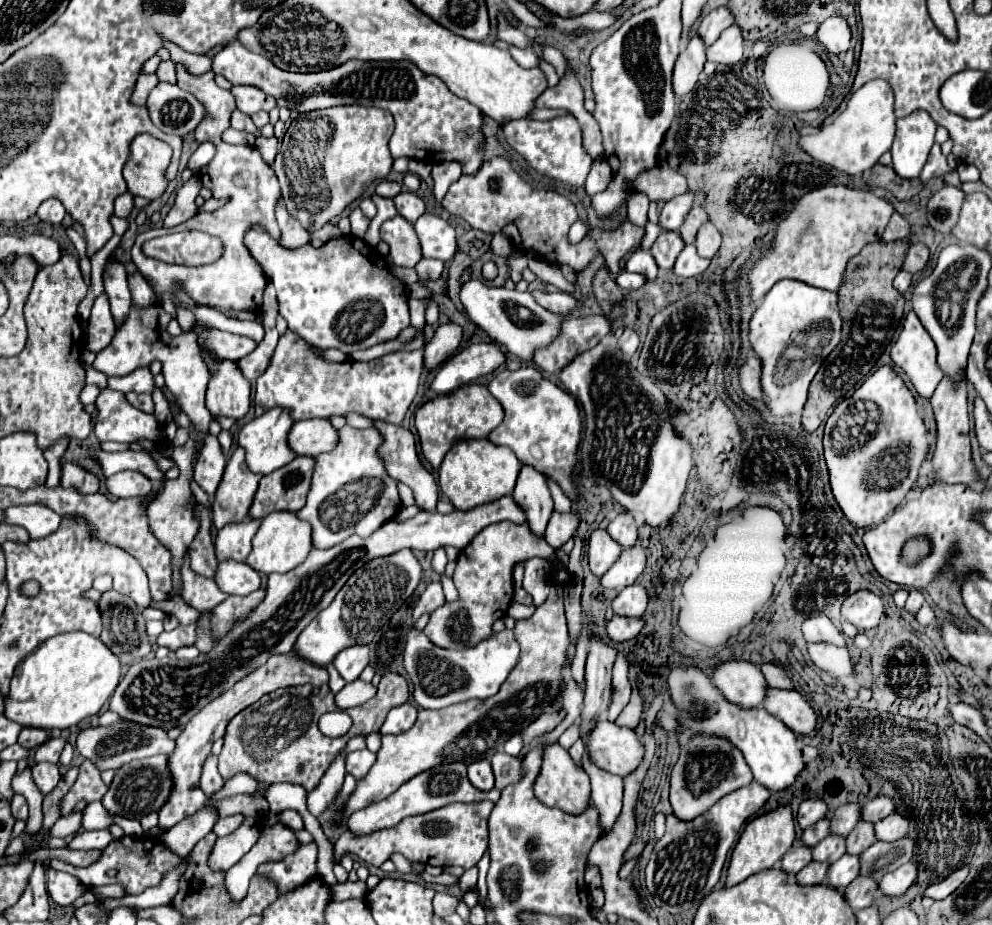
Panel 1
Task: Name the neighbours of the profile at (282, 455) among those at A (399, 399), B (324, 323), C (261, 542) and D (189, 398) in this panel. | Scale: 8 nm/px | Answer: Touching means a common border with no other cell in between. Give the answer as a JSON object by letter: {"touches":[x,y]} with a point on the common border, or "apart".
{"A":{"touches":[279,408]},"B":"apart","C":"apart","D":"apart"}

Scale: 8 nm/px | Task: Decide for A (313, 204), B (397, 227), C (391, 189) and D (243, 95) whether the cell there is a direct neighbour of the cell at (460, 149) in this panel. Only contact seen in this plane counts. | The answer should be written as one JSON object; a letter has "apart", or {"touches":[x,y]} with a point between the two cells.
{"A":{"touches":[364,105]},"B":"apart","C":"apart","D":{"touches":[260,89]}}

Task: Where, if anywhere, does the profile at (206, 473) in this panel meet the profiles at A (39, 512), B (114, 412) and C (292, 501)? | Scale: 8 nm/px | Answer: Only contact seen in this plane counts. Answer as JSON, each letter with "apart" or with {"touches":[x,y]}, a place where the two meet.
{"A":"apart","B":"apart","C":"apart"}

